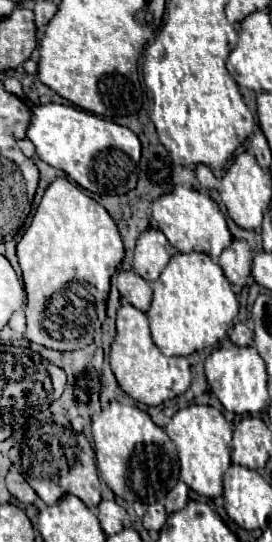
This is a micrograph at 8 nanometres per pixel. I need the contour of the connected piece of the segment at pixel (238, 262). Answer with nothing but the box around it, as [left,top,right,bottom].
[218,240,252,286]

